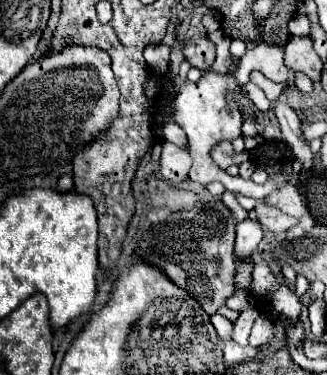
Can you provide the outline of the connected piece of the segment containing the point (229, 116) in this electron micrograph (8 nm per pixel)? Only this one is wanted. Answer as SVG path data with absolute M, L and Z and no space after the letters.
M207 72L201 76L201 80L195 82L185 82L183 88L177 92L175 96L175 112L173 112L173 120L187 132L189 138L189 152L193 158L193 168L189 178L199 182L199 184L209 184L213 180L219 180L229 192L235 194L243 194L243 196L251 196L255 200L263 200L265 196L269 196L271 192L287 186L291 182L291 166L285 164L277 170L277 174L269 174L269 180L265 184L255 184L253 180L243 180L243 178L233 178L229 176L225 170L221 170L209 156L211 146L215 146L221 140L235 140L237 136L241 136L241 106L233 100L233 94L229 98L229 92L243 92L243 86L231 76L231 74L215 74L215 72Z

